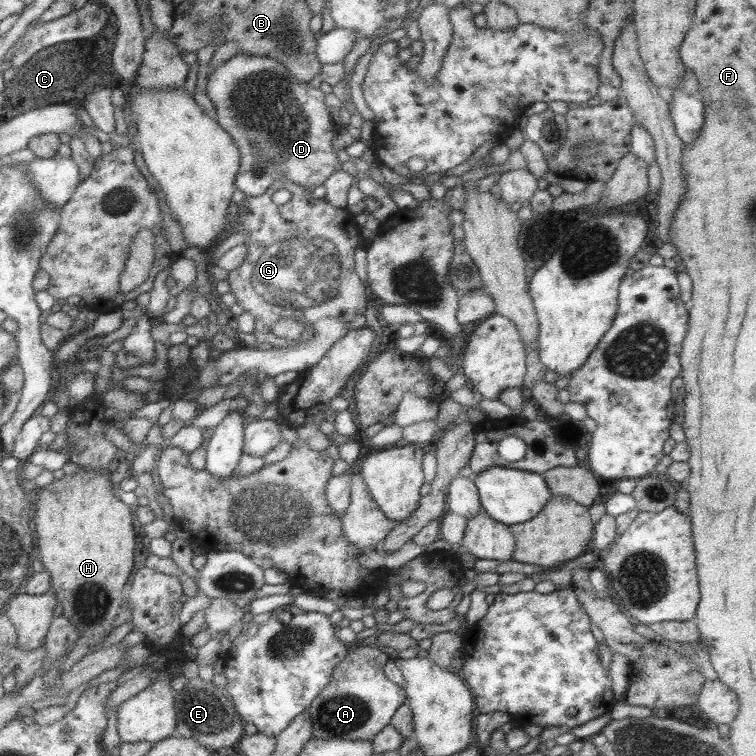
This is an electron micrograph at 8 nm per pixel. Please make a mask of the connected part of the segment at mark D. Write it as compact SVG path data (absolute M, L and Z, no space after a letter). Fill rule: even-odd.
M237 53L224 64L211 69L206 93L215 107L215 118L239 147L241 163L235 186L248 197L263 195L276 187L280 175L302 186L322 185L341 169L340 160L333 148L337 125L332 122L324 102L325 93L309 83L298 80L282 63L267 56Z

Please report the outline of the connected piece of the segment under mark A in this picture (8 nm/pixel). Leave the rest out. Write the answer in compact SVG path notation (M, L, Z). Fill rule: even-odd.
M356 645L350 649L340 664L336 665L330 682L312 701L308 711L313 724L313 737L317 739L373 740L374 736L390 725L391 718L400 706L408 704L407 692L394 684L386 675L384 667L391 662L391 657L379 648Z

